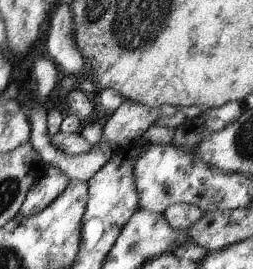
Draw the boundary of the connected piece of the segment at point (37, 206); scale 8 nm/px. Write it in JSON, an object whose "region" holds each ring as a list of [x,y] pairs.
{"region":[[[50,167],[49,171],[46,172],[46,176],[36,182],[30,190],[24,206],[21,207],[21,217],[28,218],[40,214],[46,207],[49,207],[50,204],[62,196],[70,181],[60,169]]]}

